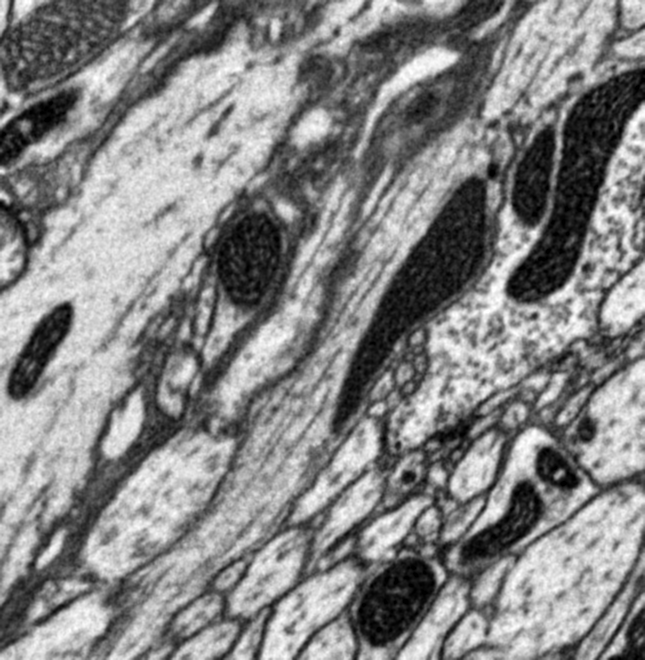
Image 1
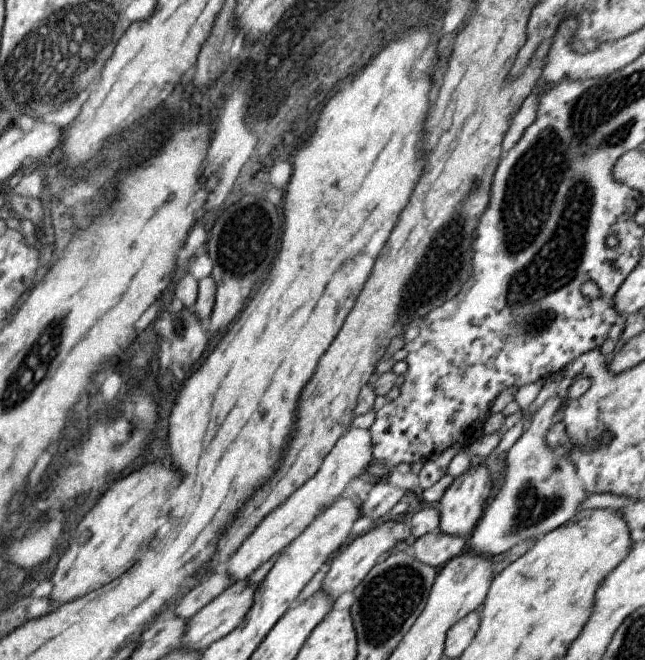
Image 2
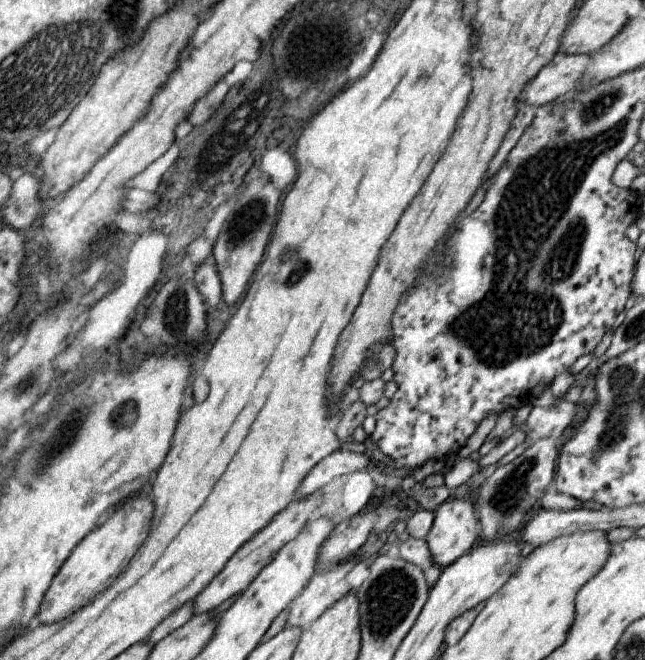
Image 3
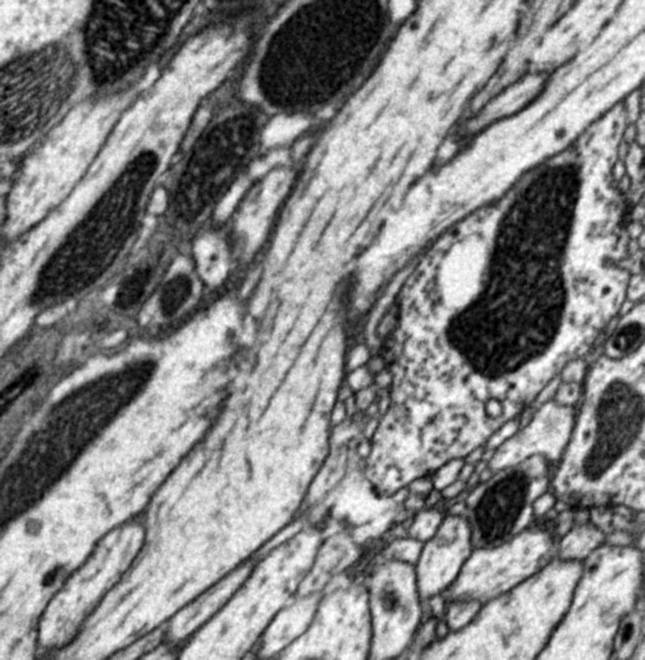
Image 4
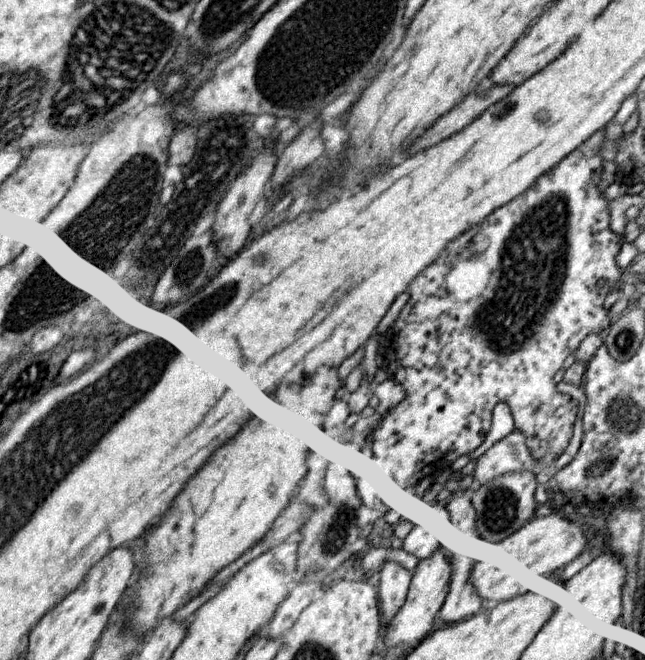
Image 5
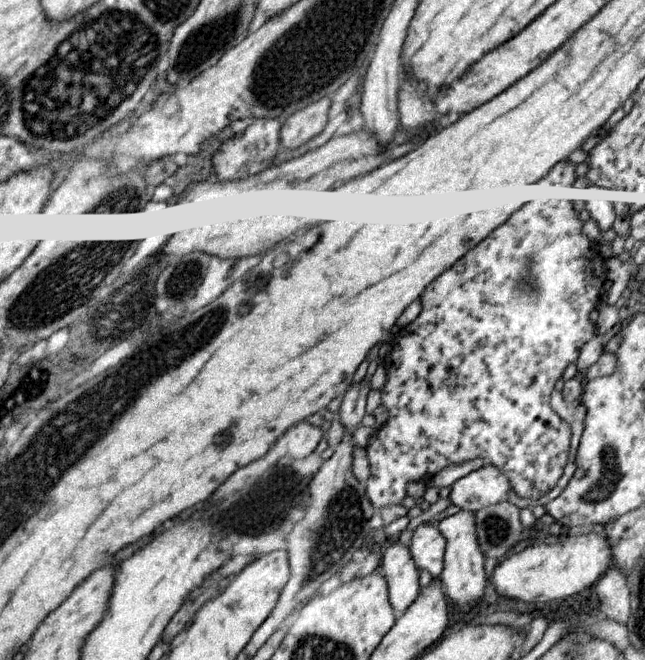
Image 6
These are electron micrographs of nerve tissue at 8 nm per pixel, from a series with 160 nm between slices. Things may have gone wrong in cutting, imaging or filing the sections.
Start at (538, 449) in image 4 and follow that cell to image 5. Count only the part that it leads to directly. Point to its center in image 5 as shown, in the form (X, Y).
(511, 454)

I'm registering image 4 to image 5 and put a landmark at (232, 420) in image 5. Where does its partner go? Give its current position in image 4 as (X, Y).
(237, 412)

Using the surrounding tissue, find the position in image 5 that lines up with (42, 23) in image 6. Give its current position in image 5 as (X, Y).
(44, 36)

